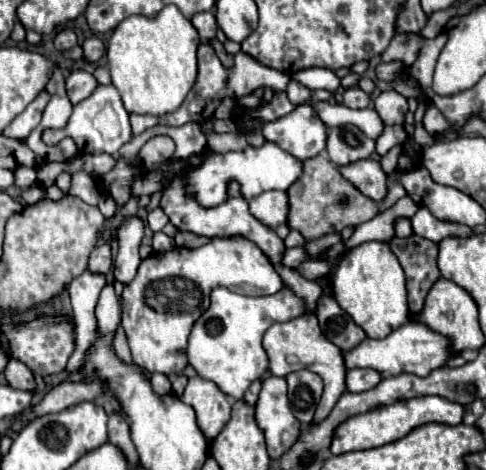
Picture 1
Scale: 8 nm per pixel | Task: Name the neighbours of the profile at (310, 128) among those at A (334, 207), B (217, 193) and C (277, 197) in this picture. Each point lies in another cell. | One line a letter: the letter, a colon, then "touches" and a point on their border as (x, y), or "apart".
A: touches (313, 156)
B: touches (285, 150)
C: apart

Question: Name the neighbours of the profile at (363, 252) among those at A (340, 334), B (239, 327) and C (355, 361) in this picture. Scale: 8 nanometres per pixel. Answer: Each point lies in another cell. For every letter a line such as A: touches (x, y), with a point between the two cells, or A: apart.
A: touches (349, 316)
B: apart
C: touches (390, 333)

